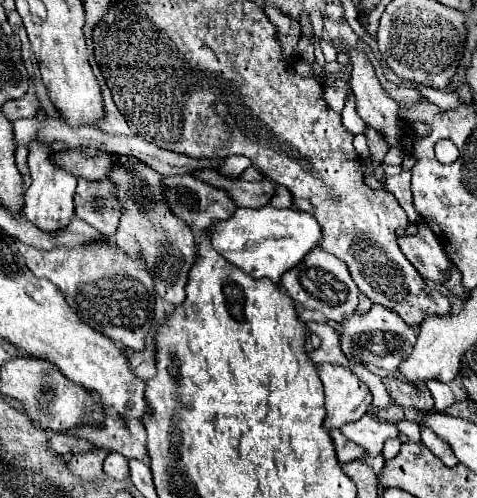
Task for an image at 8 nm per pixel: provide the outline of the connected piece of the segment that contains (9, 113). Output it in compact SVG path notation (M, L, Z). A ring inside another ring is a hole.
M31 88L23 98L19 98L19 100L9 100L9 102L5 102L5 104L1 106L5 118L11 120L11 122L13 122L13 120L21 120L21 118L31 118L31 116L35 116L37 108L39 108L39 102L37 102L37 98L35 98L33 88Z

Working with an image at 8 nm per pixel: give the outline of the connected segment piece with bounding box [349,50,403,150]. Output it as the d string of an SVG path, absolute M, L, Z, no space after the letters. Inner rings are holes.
M353 50L353 52L349 54L349 62L351 62L351 80L349 80L349 84L351 84L351 90L353 90L355 98L357 98L357 112L359 112L359 116L363 118L363 122L365 122L369 128L377 130L377 132L385 138L385 142L387 142L391 148L403 150L403 128L399 126L399 108L397 108L397 104L395 104L395 102L387 96L387 92L381 88L377 76L375 76L375 70L373 70L373 66L367 62L365 54Z

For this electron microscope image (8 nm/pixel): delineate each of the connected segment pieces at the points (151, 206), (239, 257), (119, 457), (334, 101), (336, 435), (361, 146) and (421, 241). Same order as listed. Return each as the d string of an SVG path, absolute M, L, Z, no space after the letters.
M133 164L133 170L117 170L109 176L117 184L117 198L125 202L125 212L119 222L115 244L129 254L129 258L143 258L149 274L155 280L155 292L173 306L185 302L185 286L187 274L197 260L197 244L193 240L193 232L183 220L171 214L171 210L163 202L161 194L161 174L147 168L145 164Z
M237 208L229 220L211 224L209 238L213 248L227 262L231 262L251 278L269 278L273 284L279 284L281 274L299 264L305 254L309 254L319 244L321 226L311 214L291 208Z
M109 452L109 456L105 458L105 464L103 464L103 472L109 476L109 478L115 478L115 480L125 480L129 476L129 468L127 468L127 458L119 452Z
M325 86L325 90L323 90L323 100L325 100L335 112L341 112L347 94L349 94L347 90L335 90L335 88L331 88L331 86Z
M333 430L333 432L331 432L331 440L333 440L335 452L337 452L339 464L347 464L347 462L359 460L359 458L363 456L363 450L361 450L359 446L355 446L353 442L349 442L339 430Z
M363 133L355 136L353 140L353 145L360 158L362 159L369 158L370 156L369 147L367 144L367 139Z
M427 224L421 226L415 236L397 236L397 242L407 260L419 270L425 280L435 280L439 284L447 280L451 262Z

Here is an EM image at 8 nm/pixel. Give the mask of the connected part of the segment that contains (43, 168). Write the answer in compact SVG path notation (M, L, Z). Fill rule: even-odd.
M31 142L27 164L29 164L29 172L31 172L33 182L25 190L25 210L23 210L23 214L25 214L25 218L29 218L31 224L39 226L41 230L57 232L57 230L65 228L73 218L73 194L75 194L77 180L69 172L55 168L49 162L49 154L51 154L49 144Z

